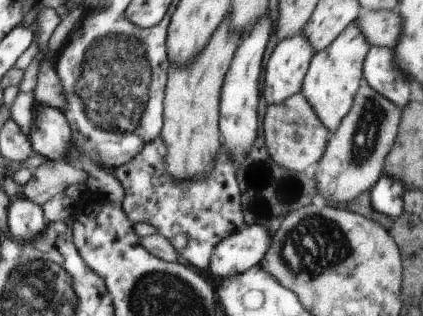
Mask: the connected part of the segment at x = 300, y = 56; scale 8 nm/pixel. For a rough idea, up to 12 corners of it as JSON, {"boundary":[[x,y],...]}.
{"boundary":[[301,34],[273,48],[263,70],[267,106],[301,92],[313,48]]}

